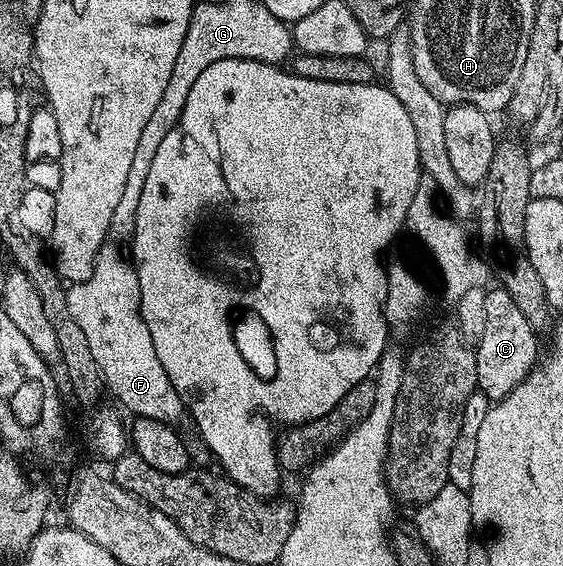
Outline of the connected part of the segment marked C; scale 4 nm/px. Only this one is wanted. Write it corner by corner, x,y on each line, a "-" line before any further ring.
505,289
489,290
486,295
486,329
475,344
476,386
489,401
505,399
532,371
538,362
536,355
538,334
518,309
510,293

